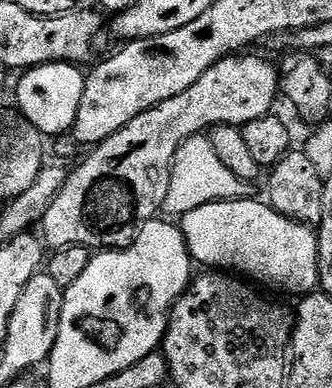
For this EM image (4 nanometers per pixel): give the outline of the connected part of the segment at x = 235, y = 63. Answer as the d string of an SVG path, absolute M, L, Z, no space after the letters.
M229 56L215 62L186 92L178 92L178 96L162 100L142 116L134 116L126 128L95 147L89 153L92 155L69 173L58 196L46 208L38 223L43 241L52 248L132 245L138 227L163 211L172 161L186 139L203 135L214 126L242 127L250 120L265 117L276 98L278 102L277 67L264 58L244 57L248 56Z

